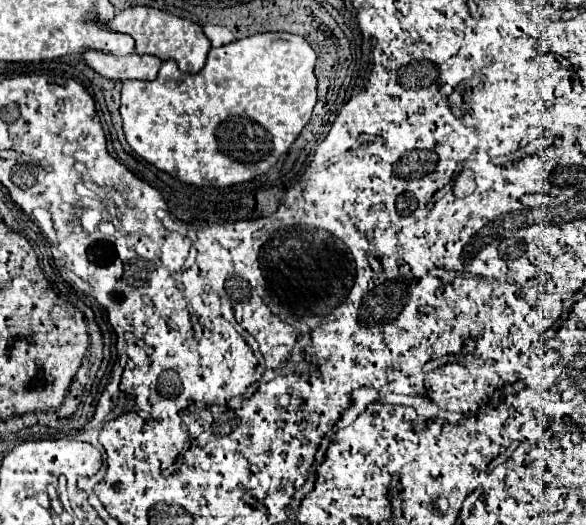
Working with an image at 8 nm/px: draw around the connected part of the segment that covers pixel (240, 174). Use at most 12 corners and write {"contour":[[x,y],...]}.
{"contour":[[262,32],[126,80],[130,148],[186,184],[268,172],[316,52]]}

